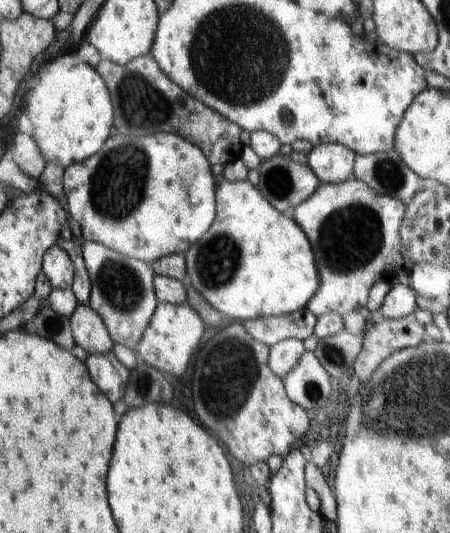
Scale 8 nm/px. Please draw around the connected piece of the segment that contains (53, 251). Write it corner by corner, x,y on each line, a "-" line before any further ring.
57,244
44,253
42,271
52,288
70,289
73,285
73,260

